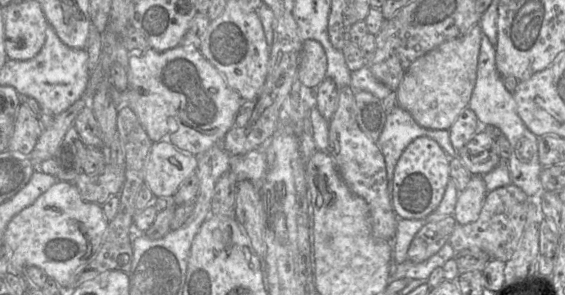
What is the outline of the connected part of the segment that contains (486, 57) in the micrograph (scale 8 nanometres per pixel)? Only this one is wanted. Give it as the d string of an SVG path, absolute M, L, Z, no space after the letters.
M482 32L477 65L476 83L468 107L476 114L481 126L494 125L498 127L511 146L510 157L507 160L511 184L522 189L530 197L539 197L542 192L540 172L542 166L538 156L538 137L525 126L516 111L513 95L506 89L503 79L496 68L496 49Z

